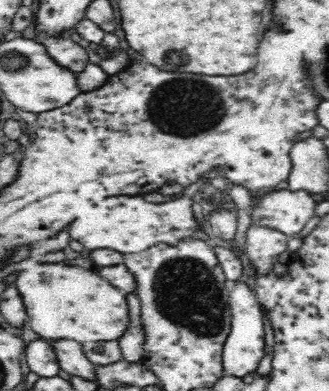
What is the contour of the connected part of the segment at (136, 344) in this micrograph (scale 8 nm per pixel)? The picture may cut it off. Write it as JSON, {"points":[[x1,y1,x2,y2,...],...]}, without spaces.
{"points":[[134,293,125,294,128,317,127,330,120,335,116,343,122,352,122,359,129,362,139,362,144,353,144,332,140,319,140,301]]}

